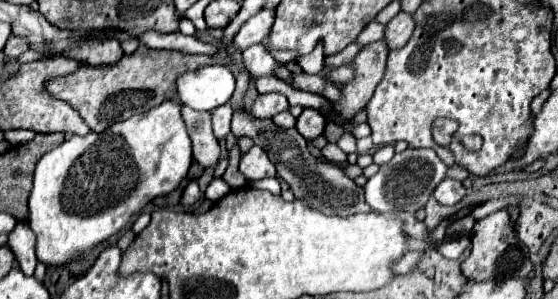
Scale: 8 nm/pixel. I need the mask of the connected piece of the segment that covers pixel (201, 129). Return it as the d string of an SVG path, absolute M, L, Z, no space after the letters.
M182 104L182 118L186 122L186 128L192 140L194 160L204 168L216 166L220 158L220 144L212 132L210 112L196 112Z

